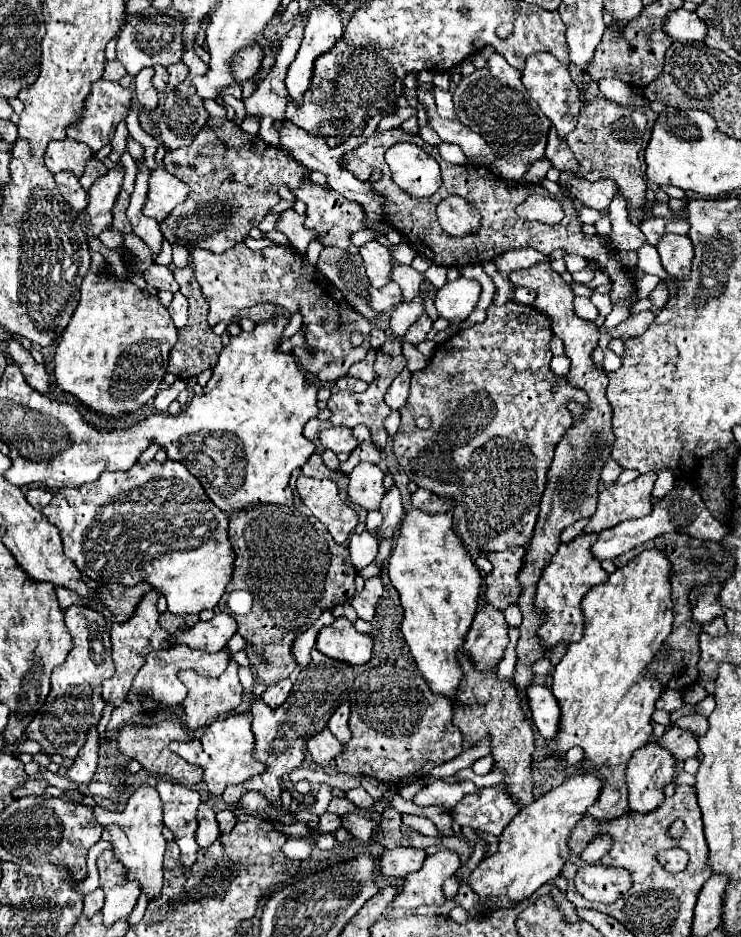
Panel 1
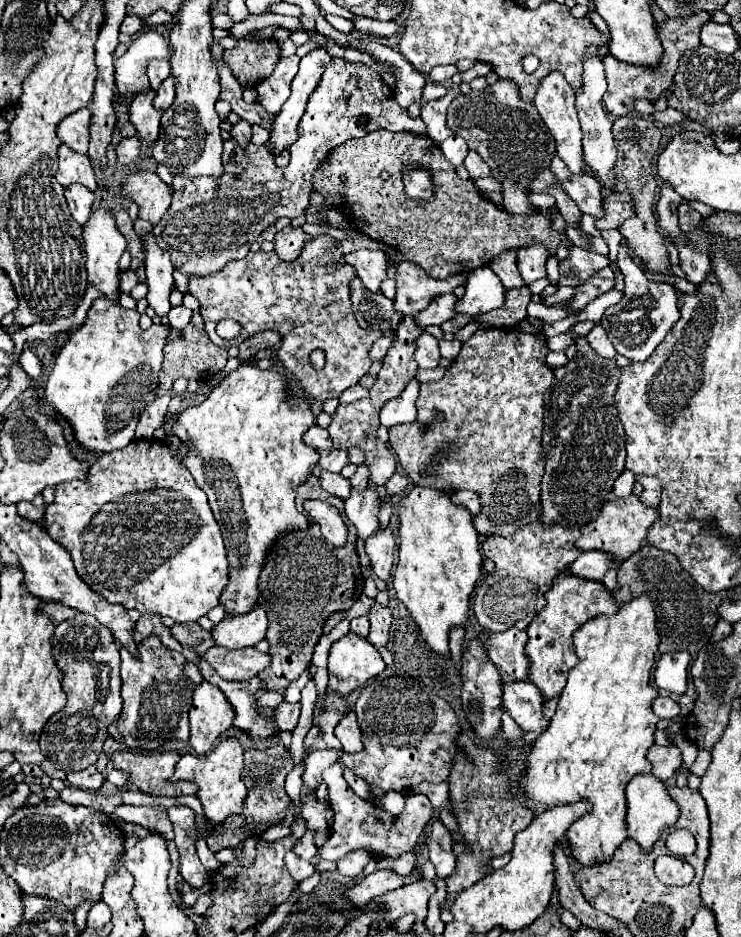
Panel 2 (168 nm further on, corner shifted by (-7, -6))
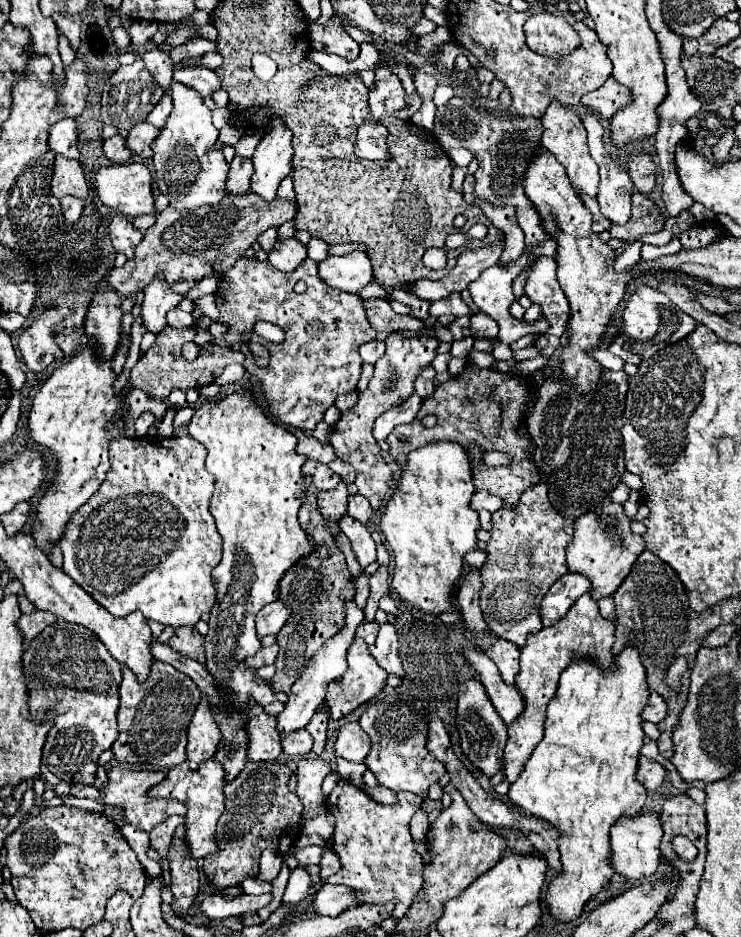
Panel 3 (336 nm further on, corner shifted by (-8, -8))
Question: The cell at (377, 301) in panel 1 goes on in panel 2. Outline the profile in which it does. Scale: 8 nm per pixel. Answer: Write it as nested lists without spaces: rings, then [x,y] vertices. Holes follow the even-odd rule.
[[[404,262],[404,270],[396,270],[396,298],[394,308],[402,314],[418,314],[432,298],[448,294],[466,284],[466,274],[454,274],[446,280],[436,280],[424,274],[424,270],[412,262]]]

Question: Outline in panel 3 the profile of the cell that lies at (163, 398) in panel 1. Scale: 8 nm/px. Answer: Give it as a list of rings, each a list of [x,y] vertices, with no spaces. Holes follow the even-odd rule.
[[[143,412],[137,420],[135,420],[135,436],[147,436],[149,428],[155,426],[157,418],[151,412]]]

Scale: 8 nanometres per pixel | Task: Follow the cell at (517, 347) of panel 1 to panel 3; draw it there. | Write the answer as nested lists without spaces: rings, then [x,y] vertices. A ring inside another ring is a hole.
[[[465,362],[465,368],[459,376],[453,376],[451,380],[443,382],[435,388],[433,396],[423,400],[423,406],[417,414],[417,418],[411,424],[401,424],[393,428],[393,432],[387,436],[389,454],[399,464],[407,464],[407,454],[415,450],[417,446],[425,446],[429,442],[437,440],[451,440],[463,446],[463,450],[469,454],[469,446],[477,444],[481,450],[481,458],[489,452],[503,452],[511,458],[511,464],[507,466],[489,466],[481,460],[481,464],[471,464],[473,468],[473,484],[475,490],[491,492],[499,498],[503,498],[503,508],[517,508],[521,494],[543,480],[541,472],[531,460],[529,446],[533,440],[529,436],[523,436],[519,430],[525,428],[525,418],[533,410],[533,404],[537,400],[535,388],[529,384],[527,376],[519,376],[513,372],[499,372],[495,368],[479,368],[473,362]],[[425,414],[435,414],[439,418],[437,426],[427,430],[421,424],[421,418]]]

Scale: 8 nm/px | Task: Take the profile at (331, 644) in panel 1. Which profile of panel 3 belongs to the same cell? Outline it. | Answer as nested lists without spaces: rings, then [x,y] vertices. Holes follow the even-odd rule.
[[[355,638],[353,644],[349,646],[347,662],[349,662],[349,668],[347,668],[347,672],[343,674],[343,678],[335,680],[335,682],[329,684],[329,688],[327,688],[325,704],[331,708],[331,718],[333,718],[333,720],[339,720],[341,716],[347,716],[347,714],[349,714],[351,710],[355,710],[359,704],[371,700],[371,698],[385,686],[385,680],[387,680],[387,672],[385,672],[381,666],[377,666],[377,662],[373,660],[373,656],[371,656],[369,650],[367,650],[365,640],[361,640],[361,638]]]

